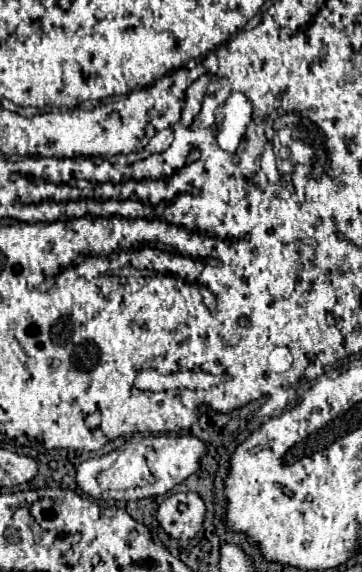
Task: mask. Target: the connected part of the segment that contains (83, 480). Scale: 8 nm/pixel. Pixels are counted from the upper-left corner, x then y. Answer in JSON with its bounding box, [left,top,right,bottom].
[76,452,112,500]

